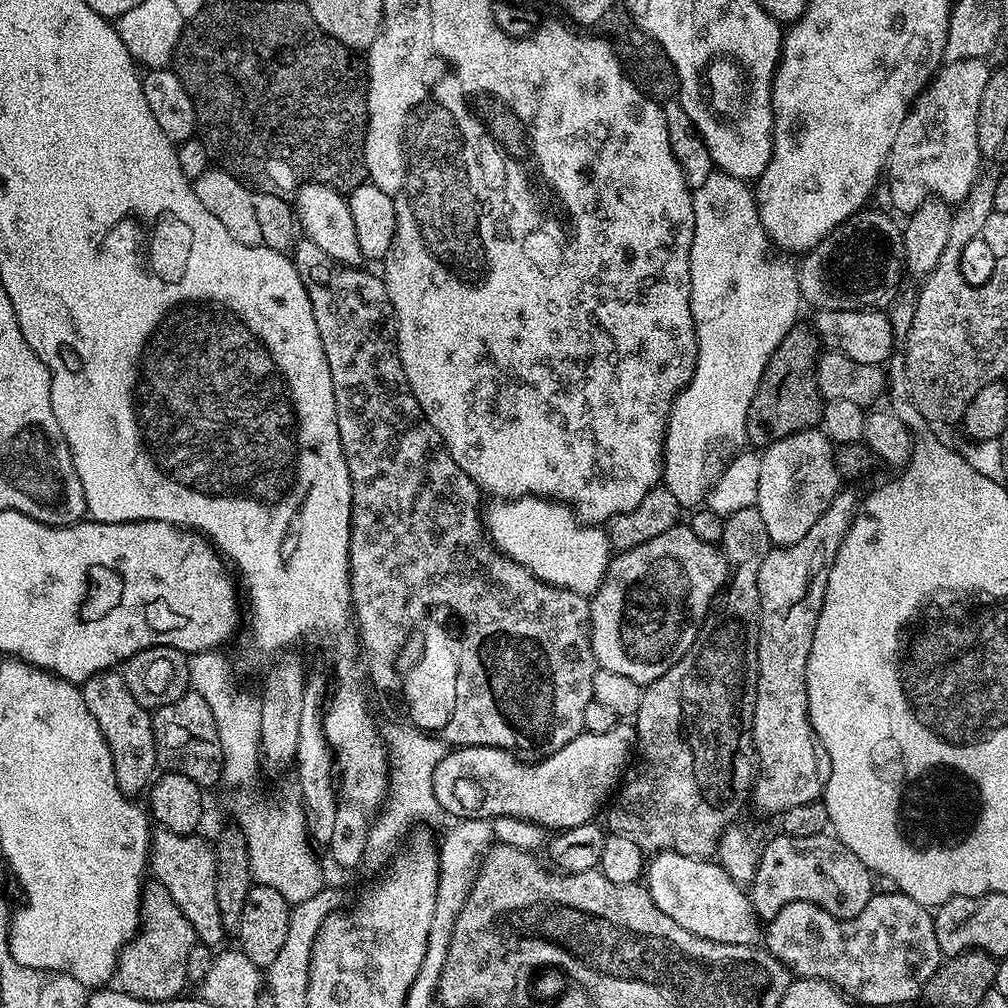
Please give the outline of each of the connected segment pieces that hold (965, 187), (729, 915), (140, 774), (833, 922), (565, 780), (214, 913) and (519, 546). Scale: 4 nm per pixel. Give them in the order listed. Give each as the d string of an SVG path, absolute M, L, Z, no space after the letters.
M984 60L945 63L927 88L912 102L908 117L898 126L886 165L886 184L892 204L910 214L922 201L939 198L950 206L960 204L982 169L975 118L983 87L990 75Z
M657 852L646 864L646 887L654 906L674 918L682 930L690 930L690 934L723 944L755 945L761 939L762 924L752 908L749 893L733 883L711 859Z
M119 671L96 672L82 685L86 710L94 714L112 755L112 769L116 775L116 785L126 796L140 795L151 785L158 772L156 763L156 743L152 729L152 717L149 709L134 702L134 694L126 686Z
M894 890L891 891L892 892L884 892L882 894L880 894L880 892L873 893L871 900L866 904L865 909L863 909L861 913L856 914L854 918L848 919L839 919L828 911L824 911L820 907L814 906L813 903L787 903L786 906L775 915L774 919L767 921L762 936L763 945L772 956L778 958L780 962L786 965L793 975L796 975L801 979L830 981L831 984L835 985L836 988L839 988L843 994L848 996L848 998L852 999L855 1003L858 1001L868 1006L892 1006L894 1004L910 1002L915 997L917 999L921 995L926 982L929 981L929 978L936 973L937 969L943 963L944 955L938 946L938 938L934 931L933 913L925 905L914 902L914 900L908 895Z
M620 722L606 734L583 731L562 750L535 762L525 762L504 748L456 746L445 751L434 770L434 798L441 813L449 812L452 818L461 820L491 821L492 816L513 816L551 830L582 826L617 791L628 764L628 743L633 740L633 725Z
M157 827L152 834L152 849L148 852L150 872L155 883L161 884L178 902L178 910L190 922L197 941L209 946L220 946L226 936L222 926L222 914L218 910L218 898L214 898L216 885L216 854L211 843L208 844L200 834L183 836L170 830Z
M543 496L496 498L491 503L489 508L487 505L482 519L488 539L499 552L518 562L526 570L530 570L542 582L553 584L555 588L565 588L574 594L589 598L599 590L608 569L608 561L614 555L612 544L608 541L608 533L603 527L581 523L567 504Z

